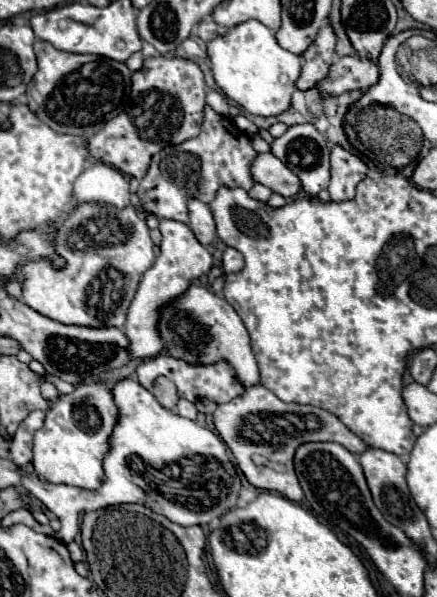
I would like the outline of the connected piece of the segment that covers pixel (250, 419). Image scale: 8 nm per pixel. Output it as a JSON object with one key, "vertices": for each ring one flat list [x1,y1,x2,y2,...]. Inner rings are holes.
{"vertices":[[262,383,252,385,244,395,232,399,230,403,218,405,214,411,214,427,234,453,240,471,254,487,278,491,290,501,300,501,304,497,298,479,292,479,292,457,298,445,306,441,334,441,344,445,354,455,362,455,368,449,368,445,356,433,350,433,350,429,346,429,346,425,334,417,334,413,312,405,284,403]]}

